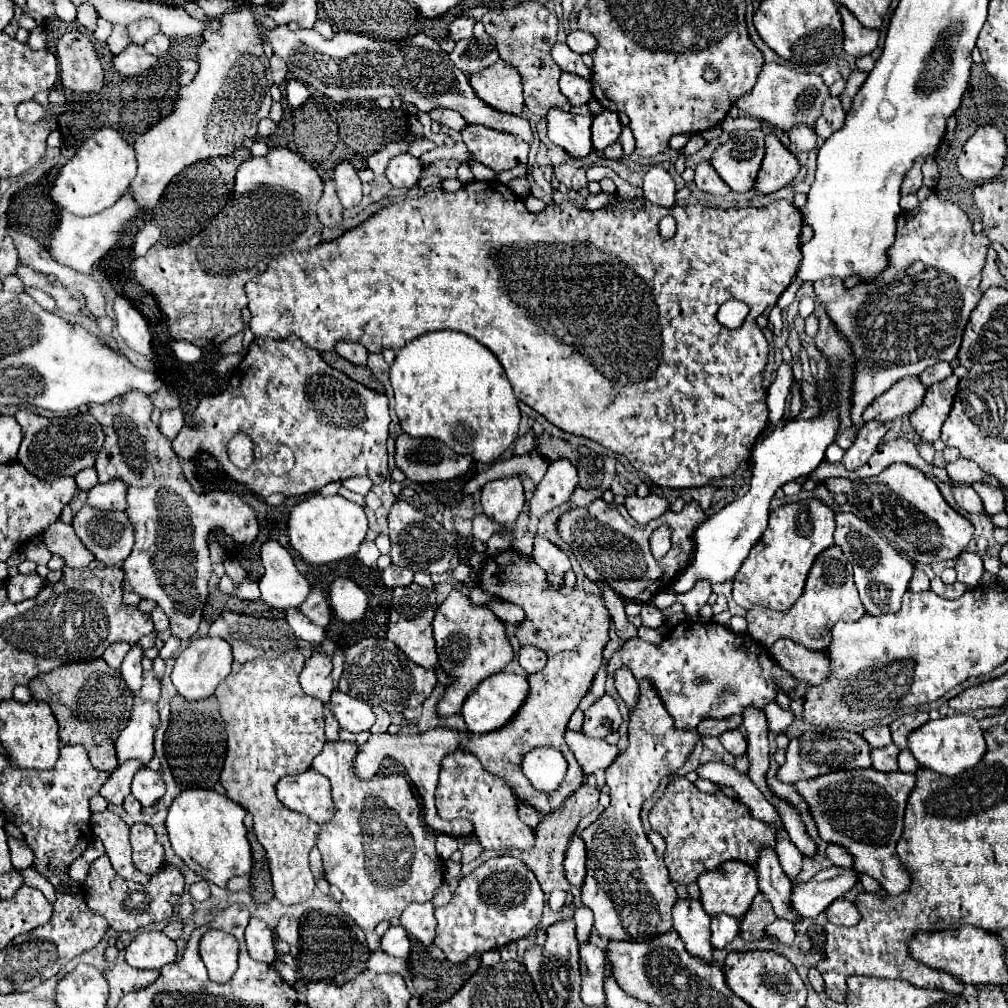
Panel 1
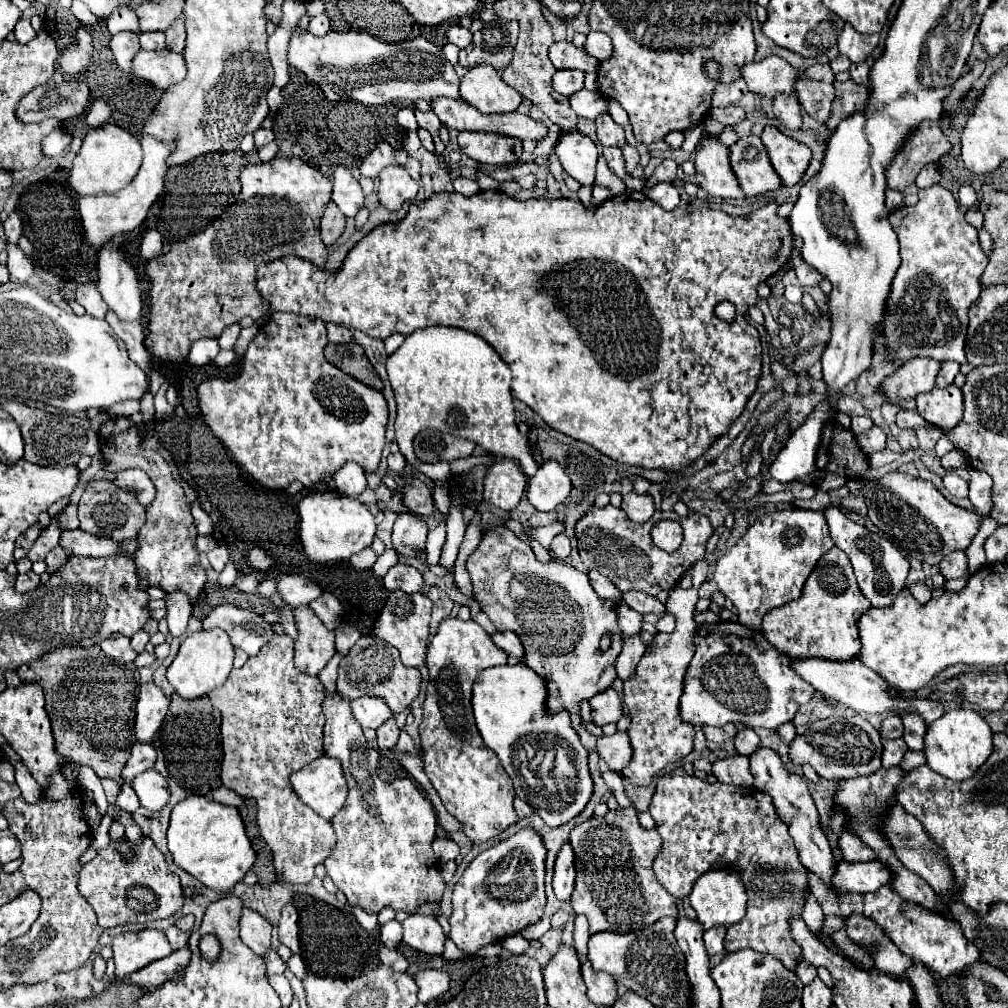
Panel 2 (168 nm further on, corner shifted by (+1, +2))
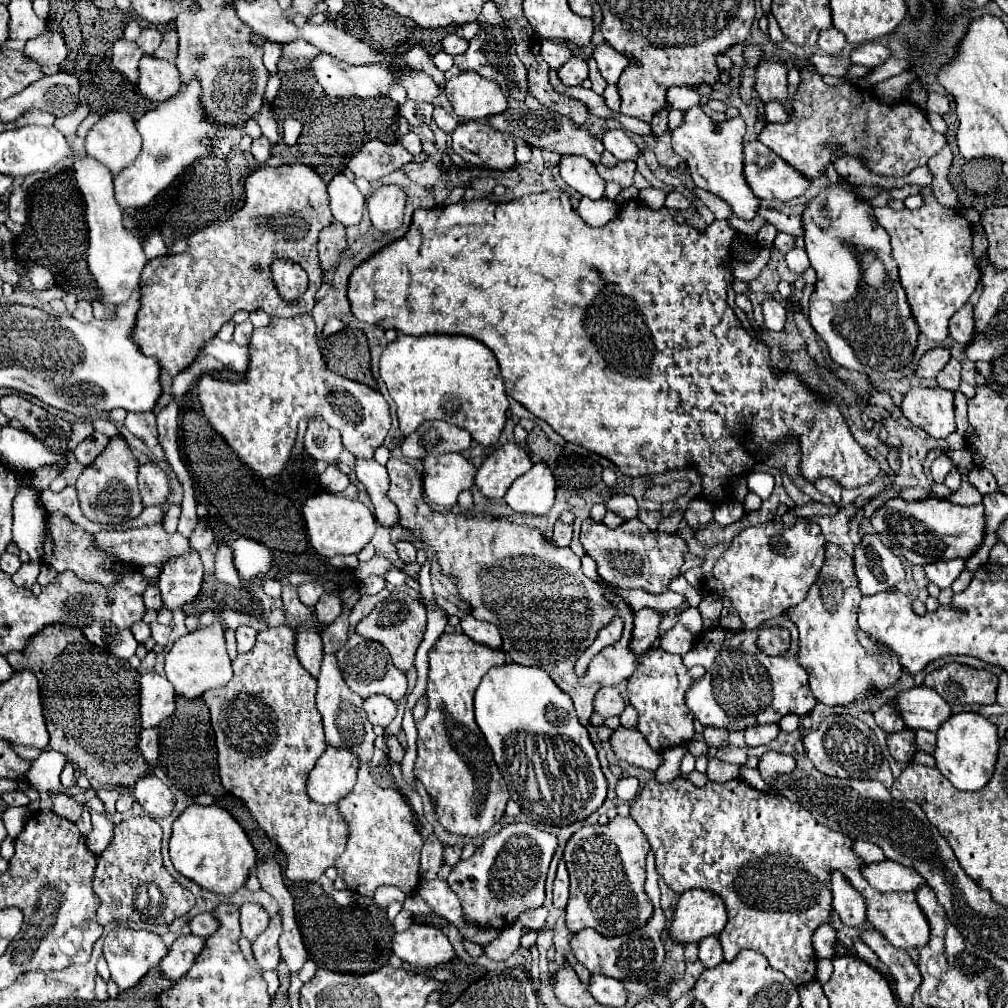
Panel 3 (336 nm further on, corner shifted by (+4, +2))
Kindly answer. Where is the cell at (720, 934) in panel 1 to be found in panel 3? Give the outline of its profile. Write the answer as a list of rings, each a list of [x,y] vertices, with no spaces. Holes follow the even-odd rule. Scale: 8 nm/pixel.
[[[708,936],[698,946],[700,946],[700,960],[706,968],[714,968],[722,962],[722,948],[718,936]]]

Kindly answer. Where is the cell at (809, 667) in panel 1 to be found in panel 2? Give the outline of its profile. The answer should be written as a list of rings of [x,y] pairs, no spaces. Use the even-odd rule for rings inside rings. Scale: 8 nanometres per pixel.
[[[797,658],[791,660],[791,668],[803,678],[807,680],[817,692],[821,692],[825,698],[835,700],[845,704],[847,708],[855,710],[855,712],[863,712],[863,714],[877,714],[877,712],[885,712],[885,710],[899,710],[899,712],[917,712],[927,724],[935,722],[937,718],[941,718],[945,714],[943,706],[939,700],[899,700],[893,692],[893,688],[885,686],[883,678],[879,678],[873,670],[869,670],[867,666],[861,666],[861,662],[857,660],[849,660],[849,662],[833,662],[833,660],[823,660],[823,658]]]

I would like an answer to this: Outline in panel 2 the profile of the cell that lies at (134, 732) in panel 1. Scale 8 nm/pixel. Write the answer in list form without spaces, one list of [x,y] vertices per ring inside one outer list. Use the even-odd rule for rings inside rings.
[[[141,684],[135,704],[135,738],[137,742],[151,742],[167,714],[169,700],[155,684]]]

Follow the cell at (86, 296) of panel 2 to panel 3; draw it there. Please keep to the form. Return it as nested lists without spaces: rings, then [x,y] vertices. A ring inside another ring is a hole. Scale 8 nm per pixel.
[[[78,302],[78,308],[72,312],[72,316],[80,322],[90,322],[94,316],[92,316],[92,304],[90,302]]]

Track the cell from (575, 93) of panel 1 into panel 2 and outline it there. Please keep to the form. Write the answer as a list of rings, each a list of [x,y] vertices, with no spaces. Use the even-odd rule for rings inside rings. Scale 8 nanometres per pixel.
[[[559,70],[553,76],[553,88],[563,96],[575,94],[577,90],[583,88],[583,72],[581,70]]]

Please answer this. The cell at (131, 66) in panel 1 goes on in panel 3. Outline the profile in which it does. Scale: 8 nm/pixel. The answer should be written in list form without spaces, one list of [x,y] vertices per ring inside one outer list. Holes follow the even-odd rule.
[[[144,56],[140,62],[140,92],[152,102],[166,102],[176,96],[180,90],[180,72],[174,64],[166,60],[158,60],[152,56]]]

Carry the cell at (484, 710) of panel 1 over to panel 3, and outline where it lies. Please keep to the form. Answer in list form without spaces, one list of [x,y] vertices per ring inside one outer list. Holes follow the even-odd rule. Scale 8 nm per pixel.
[[[504,664],[488,670],[476,690],[474,708],[476,708],[476,722],[494,754],[500,774],[506,780],[510,798],[522,808],[522,814],[526,814],[532,822],[550,824],[550,826],[568,826],[588,818],[604,804],[608,782],[600,768],[600,760],[588,736],[588,730],[580,724],[568,694],[562,694],[562,690],[552,682],[552,678],[542,668]]]

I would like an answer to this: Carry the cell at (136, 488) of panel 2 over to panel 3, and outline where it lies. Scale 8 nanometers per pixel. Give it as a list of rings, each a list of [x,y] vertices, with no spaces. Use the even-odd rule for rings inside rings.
[[[152,460],[140,466],[138,484],[140,484],[140,496],[144,506],[164,506],[172,492],[168,474]]]

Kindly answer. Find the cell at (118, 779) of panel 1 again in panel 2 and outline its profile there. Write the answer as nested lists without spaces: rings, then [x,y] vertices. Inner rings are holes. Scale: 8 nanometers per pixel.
[[[135,744],[131,748],[131,758],[127,760],[123,772],[121,772],[121,786],[123,784],[131,784],[133,778],[145,770],[151,770],[153,764],[157,760],[157,752],[153,748],[153,744]]]

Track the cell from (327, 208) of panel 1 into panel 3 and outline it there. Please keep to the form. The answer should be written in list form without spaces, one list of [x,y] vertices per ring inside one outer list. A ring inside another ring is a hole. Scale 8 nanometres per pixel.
[[[334,222],[326,230],[322,230],[318,240],[318,258],[322,272],[334,270],[338,266],[344,248],[346,248],[346,228],[342,224]]]

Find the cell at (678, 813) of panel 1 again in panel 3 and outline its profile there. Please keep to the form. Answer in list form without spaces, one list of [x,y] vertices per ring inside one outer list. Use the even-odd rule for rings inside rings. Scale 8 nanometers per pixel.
[[[682,778],[668,784],[648,780],[632,804],[630,816],[656,852],[656,870],[670,890],[682,894],[688,888],[704,888],[716,892],[724,900],[728,924],[718,938],[724,948],[726,962],[732,962],[740,950],[750,948],[764,954],[770,966],[786,974],[786,978],[796,986],[814,982],[816,952],[812,948],[812,934],[820,924],[828,924],[832,916],[832,870],[840,870],[842,876],[864,896],[868,922],[872,922],[872,926],[888,938],[892,946],[906,950],[928,942],[930,928],[916,902],[916,894],[878,894],[878,890],[874,890],[860,872],[866,862],[854,854],[854,840],[850,836],[816,822],[806,808],[790,802],[788,798],[754,790],[742,778],[732,778],[724,784],[708,780],[702,788],[696,788]]]

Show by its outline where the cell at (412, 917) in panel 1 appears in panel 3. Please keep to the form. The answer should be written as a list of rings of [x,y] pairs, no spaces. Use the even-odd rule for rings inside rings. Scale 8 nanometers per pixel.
[[[412,924],[408,930],[394,934],[392,950],[402,962],[426,970],[446,964],[456,956],[442,930],[424,924]]]

